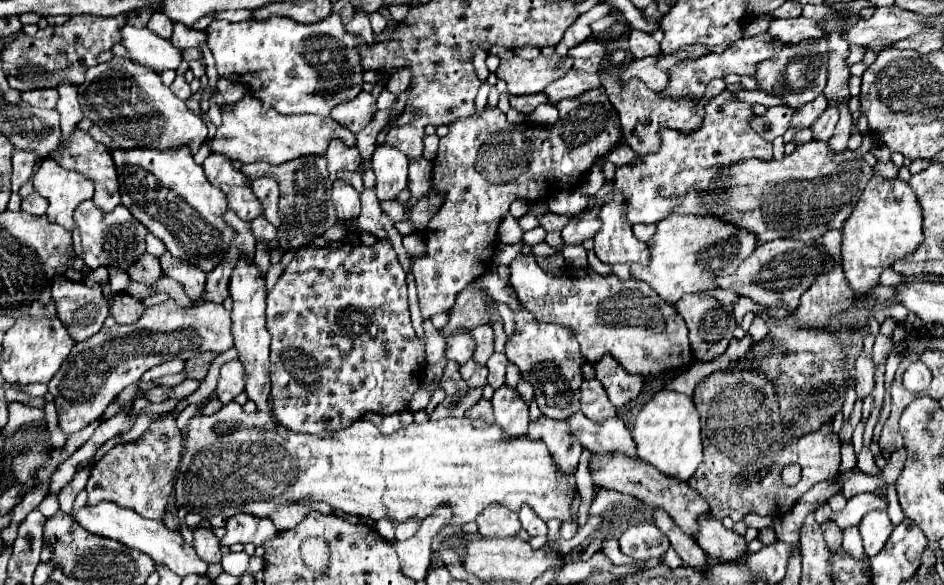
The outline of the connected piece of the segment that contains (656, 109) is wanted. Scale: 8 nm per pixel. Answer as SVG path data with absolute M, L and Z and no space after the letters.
M610 62L602 64L600 82L602 82L602 88L606 90L612 106L620 114L624 142L630 144L630 148L636 154L650 154L650 152L656 152L660 148L658 128L662 128L662 124L668 126L668 128L680 130L680 132L692 132L694 128L698 128L702 124L702 118L704 118L704 104L710 98L718 96L726 88L724 80L716 78L706 86L706 92L704 92L702 100L666 100L666 96L662 96L662 92L654 92L654 90L646 88L646 84L642 84L642 80L638 80L638 78L628 80L624 84L622 78L620 78L620 68L616 68Z

